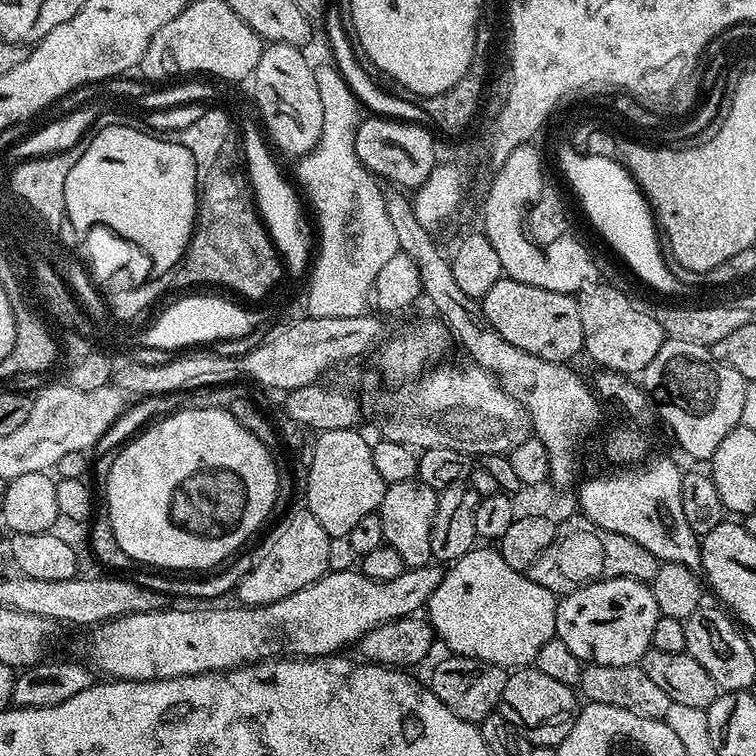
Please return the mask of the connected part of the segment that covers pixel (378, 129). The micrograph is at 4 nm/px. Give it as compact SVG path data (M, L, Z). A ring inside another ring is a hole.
M369 115L367 118L361 119L356 131L358 158L364 167L377 177L389 176L396 183L393 185L415 190L422 182L426 182L426 178L430 178L430 174L436 169L438 163L436 140L423 128L424 126L420 122L409 123ZM400 184L405 184L405 186Z

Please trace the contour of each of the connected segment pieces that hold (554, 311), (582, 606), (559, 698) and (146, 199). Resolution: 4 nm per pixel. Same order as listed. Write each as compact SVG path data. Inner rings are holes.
M502 278L494 282L490 290L486 290L482 307L484 316L488 319L488 325L498 330L498 334L502 334L502 338L506 338L510 346L518 346L518 350L526 350L526 354L534 354L546 362L568 364L576 355L584 352L582 318L578 314L578 302L575 295L558 294L554 290L542 290L542 286L526 286L526 282Z
M621 576L609 580L599 580L590 586L582 586L582 590L574 590L557 603L555 639L566 642L566 646L570 646L570 650L574 650L576 657L584 664L639 665L646 650L652 647L654 626L658 623L660 616L658 602L654 602L654 594L645 581Z
M525 666L515 669L509 675L506 690L502 690L498 712L506 718L506 722L514 722L514 726L518 726L518 730L522 730L522 734L526 734L526 738L534 746L555 746L562 742L562 738L566 738L566 734L570 734L570 726L574 726L576 721L578 703L576 704L575 695L577 696L577 693L573 685L558 682L558 678L549 678L535 666Z
M105 125L66 178L66 206L63 211L78 233L84 234L92 227L108 227L128 239L139 251L141 248L152 259L153 273L156 274L171 272L183 261L188 243L192 241L192 229L196 226L197 207L196 163L190 150L175 139L161 138L140 126L128 132L127 126Z

